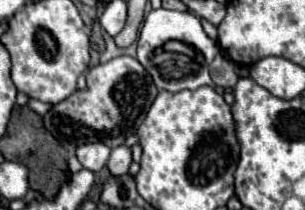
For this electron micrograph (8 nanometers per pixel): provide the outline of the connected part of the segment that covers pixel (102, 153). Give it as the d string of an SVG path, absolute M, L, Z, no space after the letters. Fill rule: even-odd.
M94 142L94 144L84 144L84 146L78 146L76 150L78 154L78 160L80 164L90 170L90 172L98 172L106 166L108 162L108 156L110 156L110 148L102 142Z

